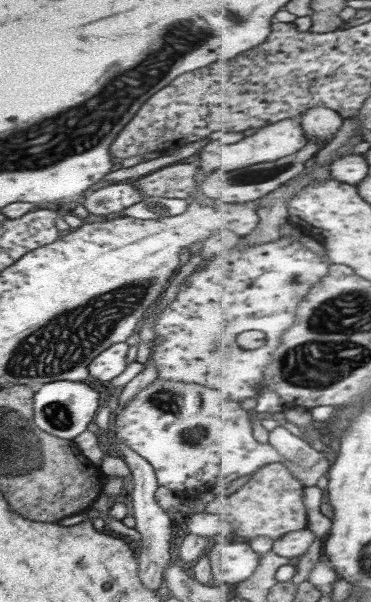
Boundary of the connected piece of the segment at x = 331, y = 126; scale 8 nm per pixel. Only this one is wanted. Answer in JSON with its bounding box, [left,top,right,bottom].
[301,106,345,143]

